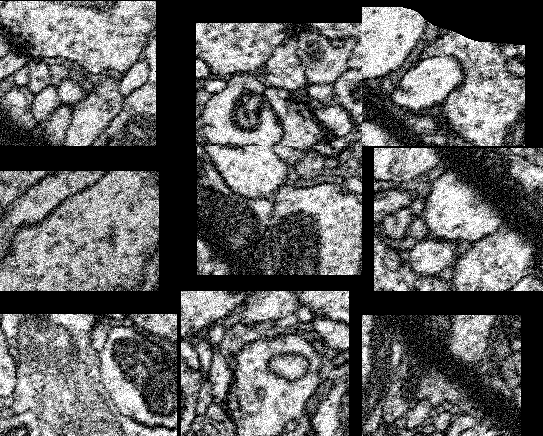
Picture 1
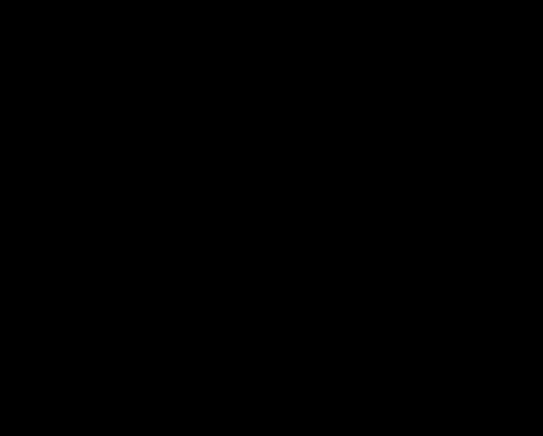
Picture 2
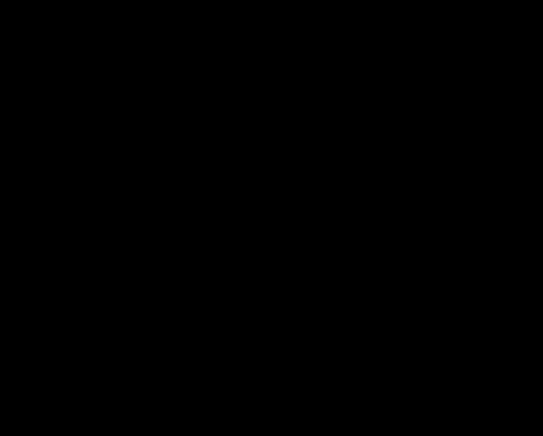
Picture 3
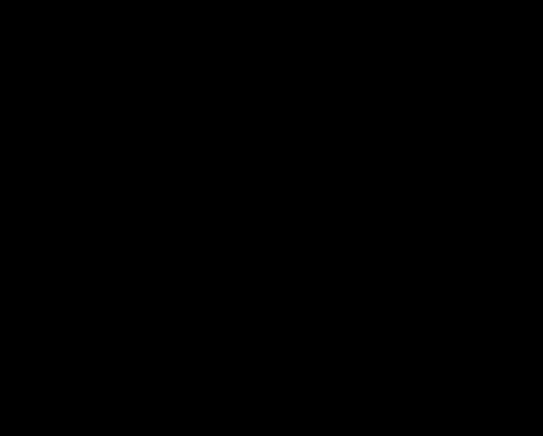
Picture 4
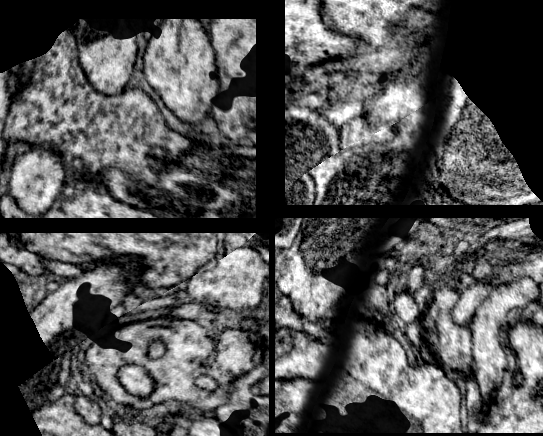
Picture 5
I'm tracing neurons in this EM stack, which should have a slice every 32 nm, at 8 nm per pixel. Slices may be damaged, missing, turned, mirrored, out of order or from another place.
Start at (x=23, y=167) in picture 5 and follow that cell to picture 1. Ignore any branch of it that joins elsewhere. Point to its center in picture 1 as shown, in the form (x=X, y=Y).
(x=431, y=81)

